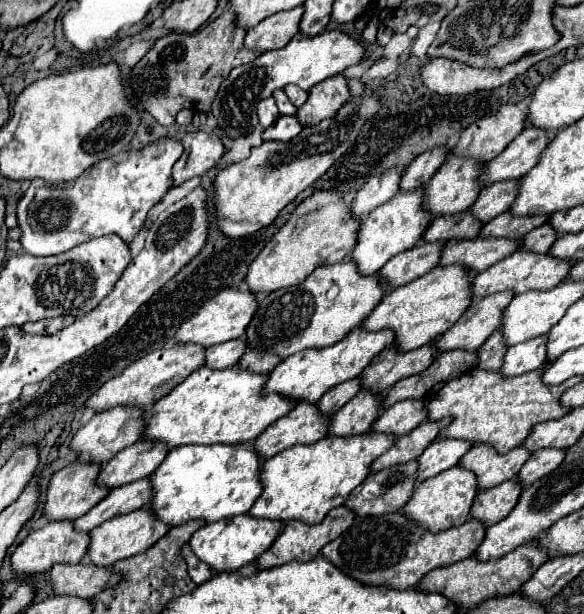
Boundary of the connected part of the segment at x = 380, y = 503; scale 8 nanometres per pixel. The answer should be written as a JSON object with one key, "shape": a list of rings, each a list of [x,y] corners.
{"shape":[[[409,461],[403,465],[395,465],[373,473],[375,483],[379,483],[379,495],[371,501],[365,501],[361,495],[361,487],[357,487],[347,499],[347,507],[357,515],[383,515],[399,511],[405,501],[413,495],[413,487],[417,487],[417,461]]]}

